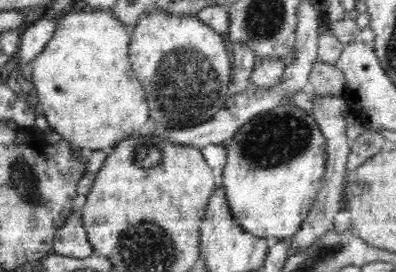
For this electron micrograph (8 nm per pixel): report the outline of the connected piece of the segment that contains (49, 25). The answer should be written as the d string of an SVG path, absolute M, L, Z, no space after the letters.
M42 16L30 27L25 29L20 38L16 56L20 57L20 62L31 63L39 56L45 45L51 40L56 22L53 19Z

